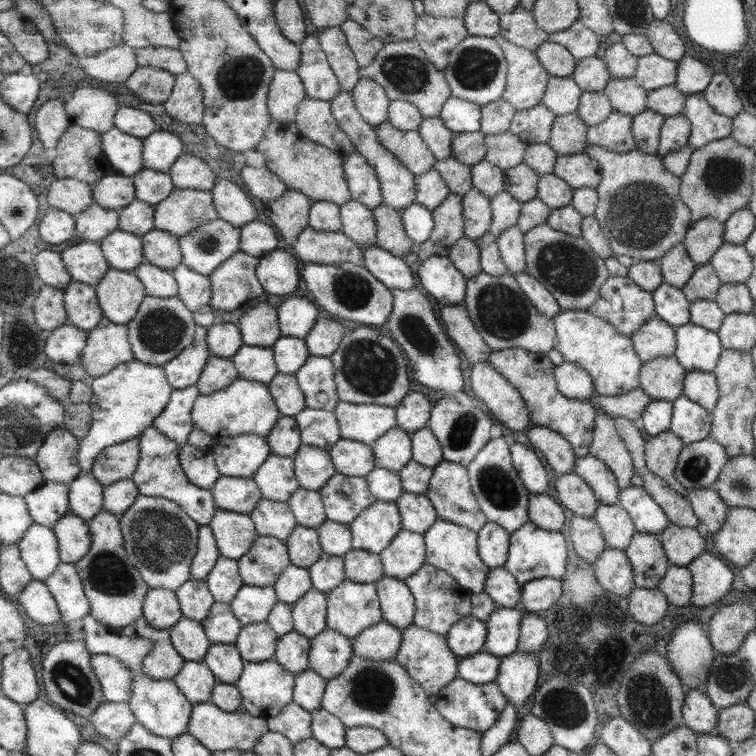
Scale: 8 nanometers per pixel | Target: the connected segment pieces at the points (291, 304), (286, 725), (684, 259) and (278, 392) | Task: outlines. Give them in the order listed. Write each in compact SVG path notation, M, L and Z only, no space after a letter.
M289 298L278 306L282 336L305 339L320 319L319 308L307 298Z
M294 700L281 711L279 716L268 719L269 731L280 732L296 745L313 737L312 711L305 710Z
M682 243L676 244L658 263L662 268L664 282L677 288L682 288L696 267L694 262L688 257Z
M280 373L268 386L272 390L277 407L285 416L296 417L307 408L305 394L297 376Z

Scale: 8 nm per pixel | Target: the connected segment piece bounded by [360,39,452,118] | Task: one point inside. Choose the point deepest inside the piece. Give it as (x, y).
(402, 68)

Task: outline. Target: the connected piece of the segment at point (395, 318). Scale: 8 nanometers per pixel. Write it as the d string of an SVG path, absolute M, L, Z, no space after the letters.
M393 289L394 309L389 317L385 328L389 334L397 340L397 344L404 348L407 357L413 362L414 377L424 387L436 391L450 392L457 394L463 390L463 370L461 370L461 358L457 354L455 343L449 340L447 331L439 322L430 298L427 294L423 296L419 290Z

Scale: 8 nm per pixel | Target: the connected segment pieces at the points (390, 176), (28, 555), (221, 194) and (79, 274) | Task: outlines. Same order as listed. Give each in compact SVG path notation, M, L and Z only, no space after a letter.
M343 89L340 95L331 103L332 113L336 116L340 127L348 133L352 143L356 146L356 150L365 156L369 164L376 169L377 176L380 177L380 183L382 184L384 202L401 210L415 203L417 174L407 169L388 148L385 148L375 127L369 124L364 116L361 116L352 93Z
M35 523L18 545L34 579L46 581L62 563L56 532L48 526Z
M232 180L216 181L212 195L221 219L229 221L239 228L258 219L259 212L251 198Z
M79 241L79 244L70 246L65 252L61 253L69 274L74 280L94 287L101 282L101 279L112 268L108 257L104 255L104 249L100 242Z

